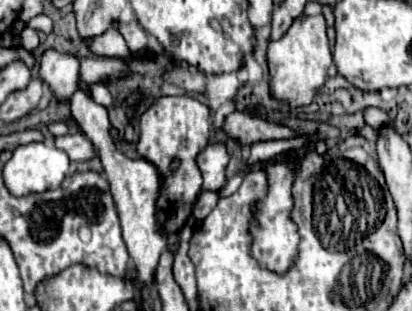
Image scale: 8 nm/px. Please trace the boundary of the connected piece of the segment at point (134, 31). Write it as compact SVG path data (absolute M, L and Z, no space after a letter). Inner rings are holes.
M136 20L130 22L130 24L120 22L118 32L124 36L124 40L126 40L130 50L142 50L148 44L148 34L146 34L146 30Z

